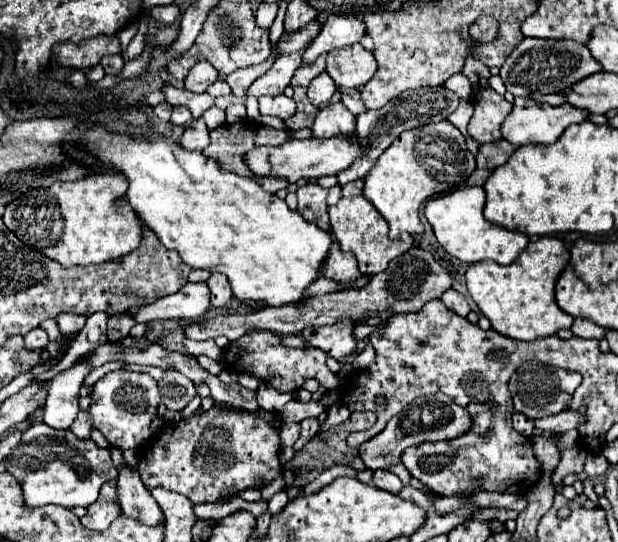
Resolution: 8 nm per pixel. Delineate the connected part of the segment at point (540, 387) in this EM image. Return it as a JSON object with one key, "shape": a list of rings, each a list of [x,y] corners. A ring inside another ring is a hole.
{"shape":[[[527,362],[511,376],[509,392],[515,404],[515,412],[521,412],[527,418],[535,420],[535,418],[545,418],[545,416],[559,414],[561,410],[565,410],[567,402],[571,400],[571,394],[575,392],[579,384],[581,384],[579,372],[567,372],[567,370],[545,366],[539,362]]]}

